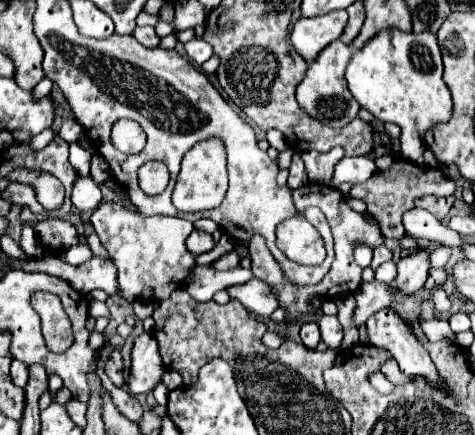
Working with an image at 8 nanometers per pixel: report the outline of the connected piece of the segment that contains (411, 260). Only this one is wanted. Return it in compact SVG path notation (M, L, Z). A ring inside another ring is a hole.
M416 250L398 262L396 288L400 294L416 294L424 288L430 272L430 252Z

